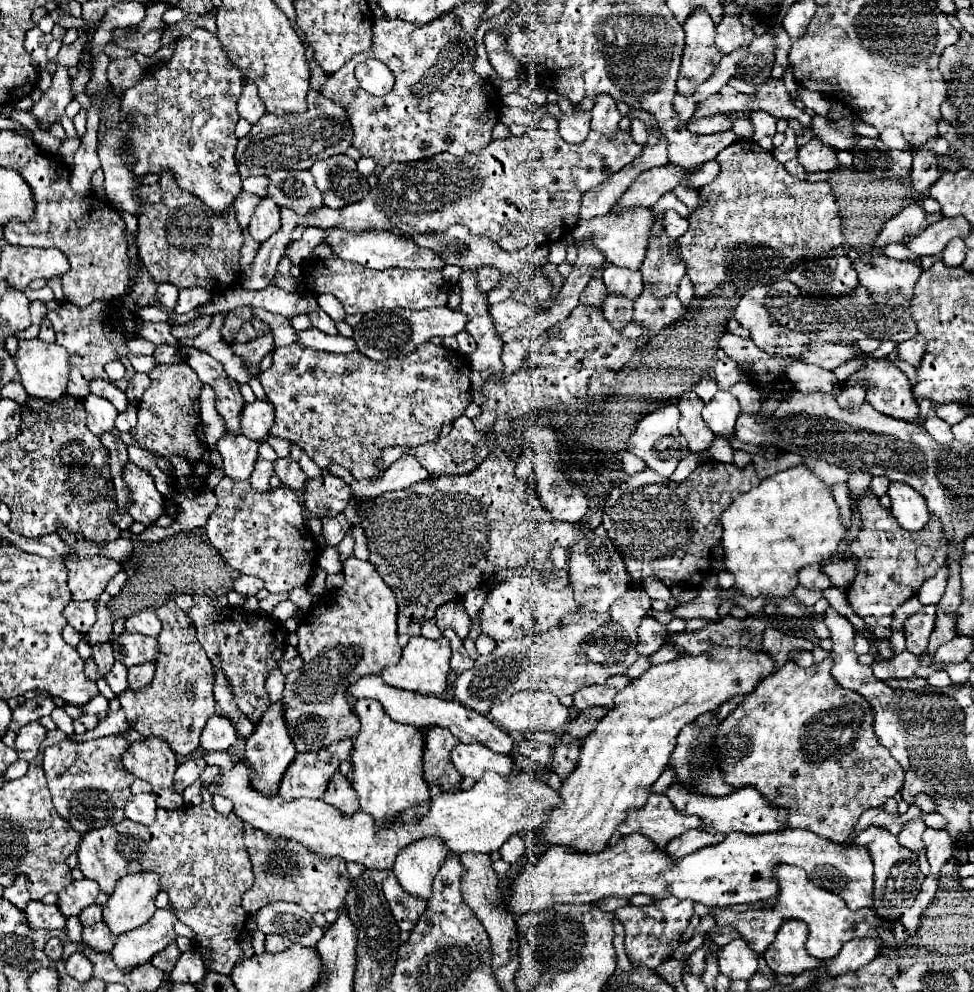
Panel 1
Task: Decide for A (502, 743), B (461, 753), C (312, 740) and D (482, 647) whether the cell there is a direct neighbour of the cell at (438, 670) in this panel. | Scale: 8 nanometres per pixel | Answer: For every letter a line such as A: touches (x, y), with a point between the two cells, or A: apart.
A: touches (406, 689)
B: apart
C: touches (394, 663)
D: apart

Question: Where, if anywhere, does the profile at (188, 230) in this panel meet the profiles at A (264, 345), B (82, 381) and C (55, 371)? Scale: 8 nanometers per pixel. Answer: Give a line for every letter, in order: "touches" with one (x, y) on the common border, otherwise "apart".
A: apart
B: touches (145, 265)
C: apart

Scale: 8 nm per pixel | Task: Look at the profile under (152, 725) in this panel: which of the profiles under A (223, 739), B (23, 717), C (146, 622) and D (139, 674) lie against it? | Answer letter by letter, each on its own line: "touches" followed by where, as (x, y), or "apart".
A: touches (203, 728)
B: apart
C: touches (160, 622)
D: touches (146, 685)

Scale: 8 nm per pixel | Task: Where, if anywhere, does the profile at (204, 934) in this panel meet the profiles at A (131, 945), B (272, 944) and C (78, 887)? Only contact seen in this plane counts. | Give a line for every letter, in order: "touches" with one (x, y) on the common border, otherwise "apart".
A: touches (175, 912)
B: apart
C: touches (95, 881)

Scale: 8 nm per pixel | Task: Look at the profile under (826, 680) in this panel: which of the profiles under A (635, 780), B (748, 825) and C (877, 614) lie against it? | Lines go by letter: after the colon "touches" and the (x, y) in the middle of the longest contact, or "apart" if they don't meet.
A: touches (759, 682)
B: touches (770, 801)
C: apart

